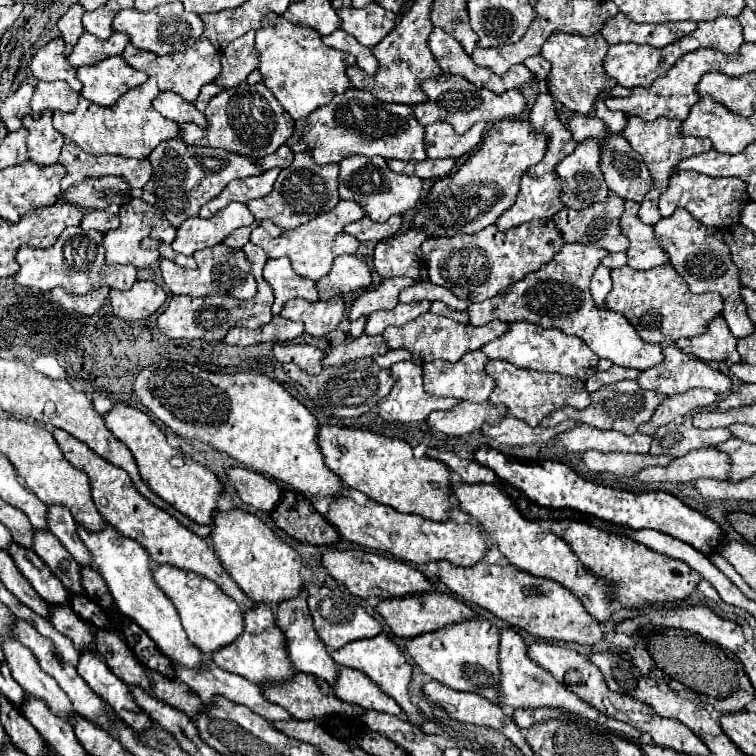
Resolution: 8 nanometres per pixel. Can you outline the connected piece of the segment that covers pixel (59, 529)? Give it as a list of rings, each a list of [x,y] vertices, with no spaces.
[[[49,505],[49,529],[81,567],[91,565],[91,553],[87,553],[87,547],[83,545],[83,541],[79,541],[77,523],[65,507]]]

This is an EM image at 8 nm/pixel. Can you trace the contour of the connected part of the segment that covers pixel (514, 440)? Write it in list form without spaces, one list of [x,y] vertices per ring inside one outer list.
[[[503,417],[497,425],[483,425],[481,433],[489,435],[491,439],[495,439],[497,443],[503,445],[533,445],[533,443],[545,443],[549,439],[553,439],[557,433],[567,431],[571,427],[575,427],[575,421],[563,421],[555,427],[529,427],[525,425],[525,421],[519,421],[515,417]]]

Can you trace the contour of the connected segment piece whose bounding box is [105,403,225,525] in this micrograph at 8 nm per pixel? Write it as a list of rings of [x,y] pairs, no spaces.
[[[119,403],[105,415],[105,425],[119,441],[123,441],[131,449],[143,481],[161,499],[165,499],[179,513],[187,515],[195,523],[211,525],[211,515],[217,511],[217,503],[219,503],[223,489],[225,489],[223,483],[215,477],[215,473],[211,473],[207,467],[195,463],[195,461],[189,461],[189,459],[183,467],[173,467],[171,459],[177,457],[177,451],[167,443],[167,437],[157,427],[157,423],[147,413],[143,413],[139,409],[133,409],[133,407]]]

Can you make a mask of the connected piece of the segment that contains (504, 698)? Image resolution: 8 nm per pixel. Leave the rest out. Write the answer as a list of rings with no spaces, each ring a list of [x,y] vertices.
[[[503,629],[501,631],[501,645],[499,645],[499,667],[501,667],[501,703],[509,705],[513,709],[539,709],[539,707],[557,707],[563,709],[565,713],[573,713],[591,721],[597,721],[601,725],[607,725],[607,729],[617,731],[619,735],[639,741],[641,739],[641,731],[621,723],[617,719],[611,719],[603,713],[599,713],[595,707],[591,707],[589,703],[585,703],[583,699],[579,699],[573,691],[569,691],[565,685],[561,685],[549,671],[541,669],[537,663],[533,663],[533,659],[529,659],[527,655],[527,645],[523,641],[523,637],[513,631],[513,629]]]

